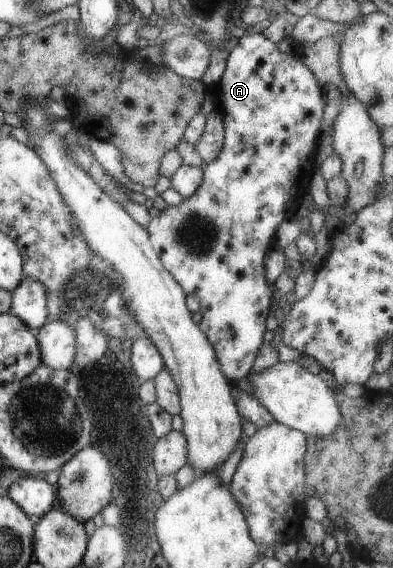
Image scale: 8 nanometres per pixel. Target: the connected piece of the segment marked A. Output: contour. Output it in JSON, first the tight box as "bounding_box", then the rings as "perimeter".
{"bounding_box":[147,33,326,383],"perimeter":[[[255,33],[253,35],[244,35],[239,38],[239,43],[233,47],[233,51],[229,53],[227,65],[224,69],[223,75],[219,84],[214,89],[216,91],[216,104],[221,113],[224,132],[225,143],[221,147],[215,161],[204,163],[203,181],[197,188],[197,191],[191,197],[183,198],[183,201],[177,206],[167,205],[167,209],[160,211],[157,217],[151,218],[147,233],[149,233],[149,241],[156,249],[157,255],[162,258],[163,267],[173,277],[175,281],[183,288],[186,294],[191,293],[195,297],[199,297],[200,312],[202,315],[201,321],[198,323],[201,331],[207,336],[210,344],[215,350],[215,355],[221,364],[224,376],[232,383],[237,383],[243,378],[247,378],[253,368],[255,359],[260,351],[261,343],[263,343],[263,333],[265,333],[265,321],[271,313],[271,303],[273,303],[273,295],[275,285],[271,285],[265,278],[265,263],[264,259],[268,253],[276,246],[276,232],[279,225],[288,218],[296,216],[298,208],[302,204],[302,198],[309,187],[309,182],[313,171],[317,168],[315,164],[316,149],[321,139],[321,119],[324,115],[326,104],[322,99],[323,93],[319,89],[319,83],[316,81],[312,68],[303,63],[299,59],[299,55],[294,53],[282,53],[277,47],[277,43],[268,39],[262,33]]]}

